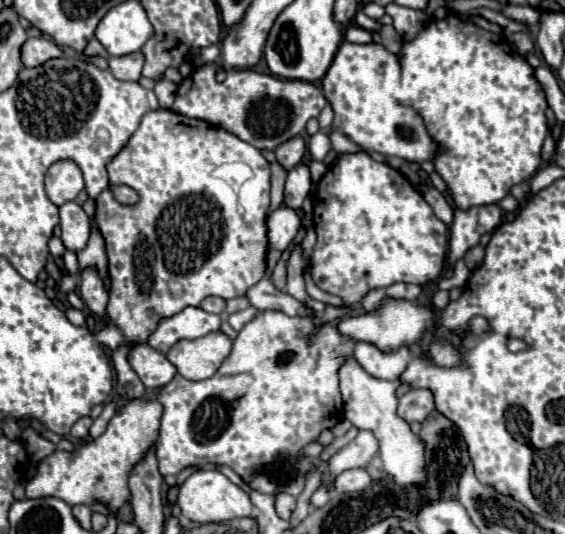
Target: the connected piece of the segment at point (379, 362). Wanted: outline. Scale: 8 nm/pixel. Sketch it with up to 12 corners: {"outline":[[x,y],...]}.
{"outline":[[355,343],[353,357],[373,377],[395,381],[405,371],[409,347],[383,353]]}

